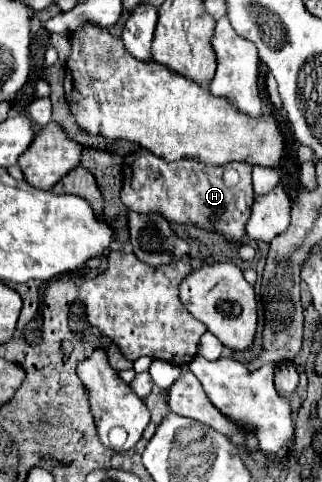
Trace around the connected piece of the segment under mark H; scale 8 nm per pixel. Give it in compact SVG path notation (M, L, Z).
M137 149L123 159L121 201L129 209L137 213L157 211L171 223L191 223L199 229L221 233L229 245L239 247L243 243L253 199L249 163L227 163L221 167L203 165L191 159L167 163L147 149Z

